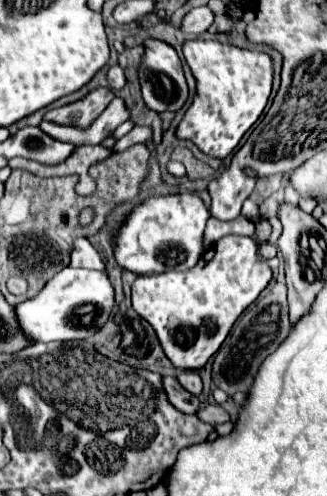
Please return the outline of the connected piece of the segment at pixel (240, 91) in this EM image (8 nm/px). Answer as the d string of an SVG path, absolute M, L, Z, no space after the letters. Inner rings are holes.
M204 39L184 41L182 53L192 75L198 79L198 93L176 127L176 137L192 141L204 155L226 159L240 143L242 135L256 123L268 103L272 91L272 59L262 51L240 49L230 43ZM224 95L230 97L230 105Z

